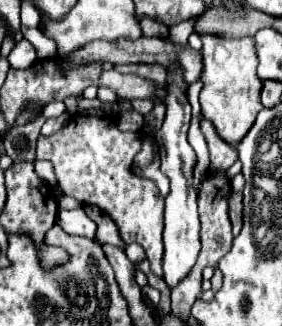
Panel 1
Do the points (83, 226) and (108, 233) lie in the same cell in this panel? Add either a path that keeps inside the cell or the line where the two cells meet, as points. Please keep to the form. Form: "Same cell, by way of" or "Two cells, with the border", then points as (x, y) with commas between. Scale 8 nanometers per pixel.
Two cells, with the border (83, 206), (84, 210), (86, 211), (86, 214), (96, 223), (97, 228), (95, 240)

